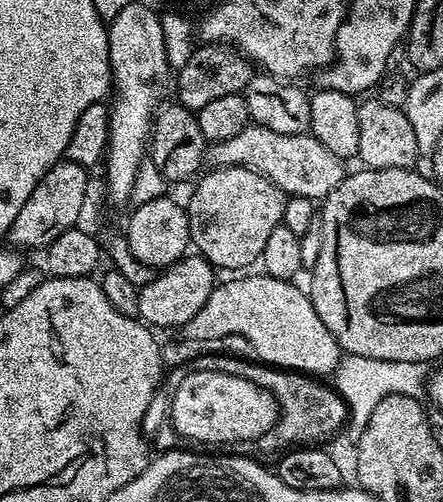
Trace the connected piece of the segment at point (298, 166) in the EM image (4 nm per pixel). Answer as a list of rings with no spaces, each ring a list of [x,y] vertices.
[[[256,124],[243,128],[243,132],[231,136],[231,140],[212,143],[207,150],[207,162],[213,168],[242,166],[273,182],[286,196],[303,196],[314,200],[326,198],[347,173],[346,163],[327,152],[327,148],[323,148],[312,133],[271,132],[271,128]]]

